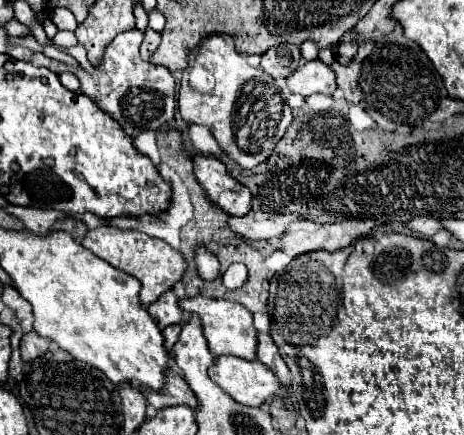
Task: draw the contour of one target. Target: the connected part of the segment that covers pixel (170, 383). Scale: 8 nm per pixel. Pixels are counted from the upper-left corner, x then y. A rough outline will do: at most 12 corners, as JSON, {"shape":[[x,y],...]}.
{"shape":[[177,369],[167,371],[161,393],[143,391],[153,407],[187,405],[197,409],[195,393]]}

